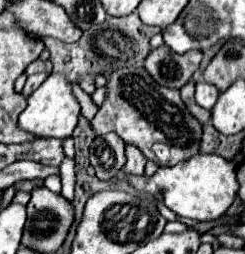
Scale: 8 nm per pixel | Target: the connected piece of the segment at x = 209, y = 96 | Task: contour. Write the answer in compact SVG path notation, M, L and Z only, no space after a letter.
M200 80L200 82L196 84L196 102L198 102L202 108L212 110L212 106L214 106L216 100L218 100L218 96L220 96L220 92L218 92L216 86L212 86L212 84L204 82L204 80Z

